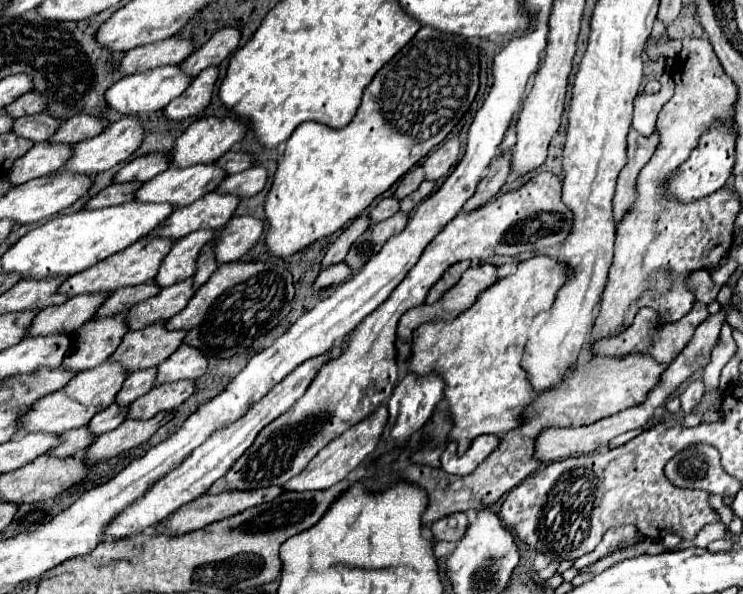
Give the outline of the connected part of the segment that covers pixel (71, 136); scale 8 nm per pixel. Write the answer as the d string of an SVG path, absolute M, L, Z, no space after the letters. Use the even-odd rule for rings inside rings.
M80 113L80 115L74 115L72 119L64 121L48 141L50 143L74 145L78 141L84 141L84 139L90 139L94 135L100 135L104 131L104 127L106 127L104 121L100 121L96 117L90 117L86 113Z

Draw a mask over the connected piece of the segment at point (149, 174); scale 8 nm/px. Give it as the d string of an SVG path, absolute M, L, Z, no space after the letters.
M156 153L156 155L138 157L138 159L132 159L130 163L126 163L114 175L114 183L128 183L128 181L142 181L144 183L166 169L168 169L168 157L166 155Z

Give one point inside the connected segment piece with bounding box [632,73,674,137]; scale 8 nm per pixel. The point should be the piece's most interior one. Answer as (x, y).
(646, 107)

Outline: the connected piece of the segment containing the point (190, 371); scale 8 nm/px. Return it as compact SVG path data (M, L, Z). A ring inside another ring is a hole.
M180 345L176 349L176 353L162 361L156 369L158 369L158 377L154 381L154 387L162 385L162 383L172 383L172 381L180 381L180 379L192 379L196 381L198 377L202 377L206 373L206 357L190 347L190 345Z

